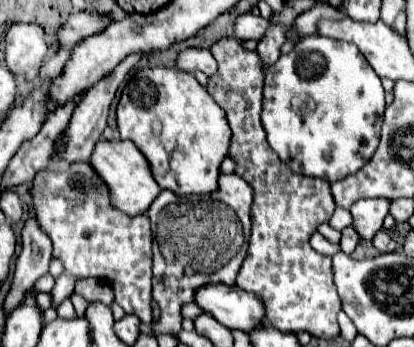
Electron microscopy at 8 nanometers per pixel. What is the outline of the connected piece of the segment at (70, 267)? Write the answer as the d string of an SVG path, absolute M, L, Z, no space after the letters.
M73 163L71 167L53 171L45 169L39 171L39 175L33 179L33 189L35 189L35 209L37 209L37 219L43 231L51 237L53 241L53 257L59 257L65 265L65 271L55 279L55 287L51 291L53 295L53 307L57 309L59 303L73 293L75 281L95 277L113 287L115 303L119 303L125 313L137 315L143 323L151 325L151 225L147 215L137 215L137 217L127 217L119 209L111 207L109 191L107 185L103 185L103 179L95 175L95 169L87 163Z

